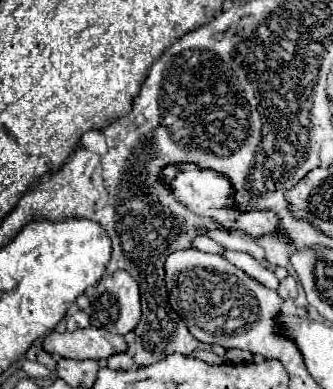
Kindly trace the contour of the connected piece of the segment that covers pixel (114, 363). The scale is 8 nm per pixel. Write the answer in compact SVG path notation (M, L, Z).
M115 353L115 355L111 355L107 361L109 361L109 369L123 369L123 371L129 371L129 369L135 367L133 357L131 357L129 353Z

